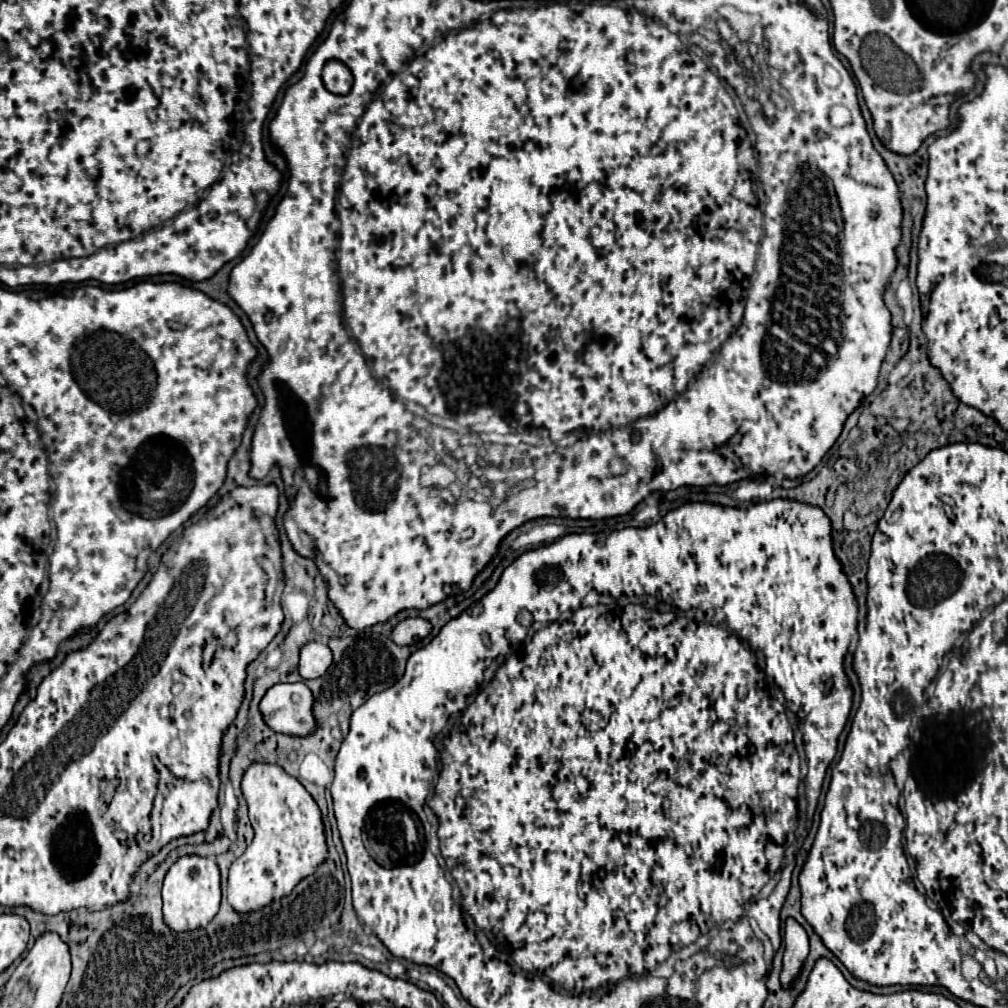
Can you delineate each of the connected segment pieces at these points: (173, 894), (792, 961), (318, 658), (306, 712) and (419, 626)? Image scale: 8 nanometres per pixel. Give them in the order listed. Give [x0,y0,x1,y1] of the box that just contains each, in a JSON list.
[[162,857,220,931],[782,917,808,987],[298,641,332,679],[260,683,318,737],[392,617,432,645]]

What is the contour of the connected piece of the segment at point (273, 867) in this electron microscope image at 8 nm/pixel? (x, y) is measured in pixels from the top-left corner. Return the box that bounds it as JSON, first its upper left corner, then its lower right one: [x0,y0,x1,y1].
[228,763,328,913]

